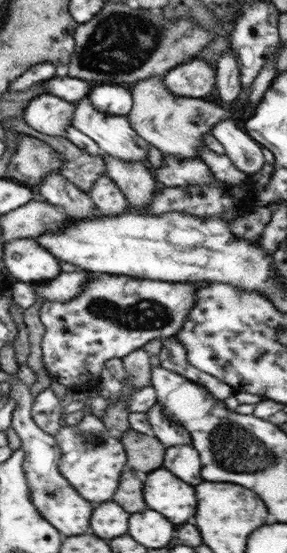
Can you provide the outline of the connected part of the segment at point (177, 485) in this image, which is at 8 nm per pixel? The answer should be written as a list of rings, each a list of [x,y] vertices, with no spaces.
[[[167,469],[143,475],[143,495],[151,509],[163,513],[171,523],[185,523],[197,511],[195,489]]]

